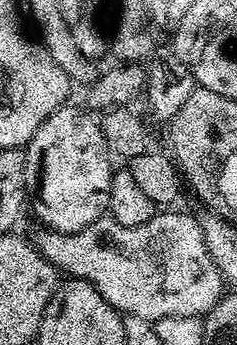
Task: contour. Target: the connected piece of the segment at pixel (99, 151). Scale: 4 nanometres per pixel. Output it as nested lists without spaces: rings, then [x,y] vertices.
[[[63,105],[36,129],[24,150],[26,153],[26,190],[29,210],[34,210],[43,228],[60,233],[76,233],[107,214],[110,205],[112,156],[102,136],[101,122],[81,106]]]

